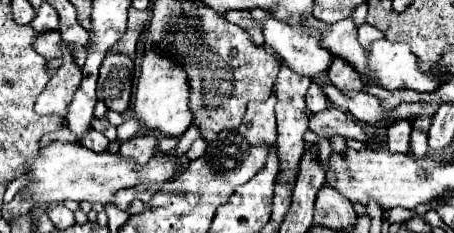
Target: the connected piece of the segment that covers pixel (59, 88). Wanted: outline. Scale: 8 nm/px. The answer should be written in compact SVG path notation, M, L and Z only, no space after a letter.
M61 42L61 60L63 66L53 72L47 88L35 102L37 114L67 114L67 104L71 102L71 96L79 84L79 66L75 64L73 44Z

